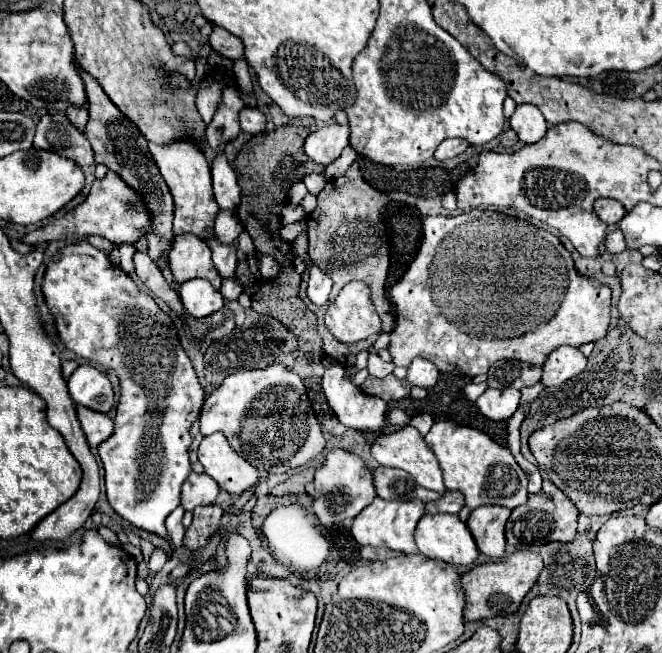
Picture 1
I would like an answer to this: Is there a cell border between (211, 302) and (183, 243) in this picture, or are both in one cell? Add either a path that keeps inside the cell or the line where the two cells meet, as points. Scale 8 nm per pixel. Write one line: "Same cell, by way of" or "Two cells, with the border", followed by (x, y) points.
Two cells, with the border (176, 286), (188, 280), (205, 278), (212, 283), (212, 286), (216, 287), (216, 290), (219, 290)

